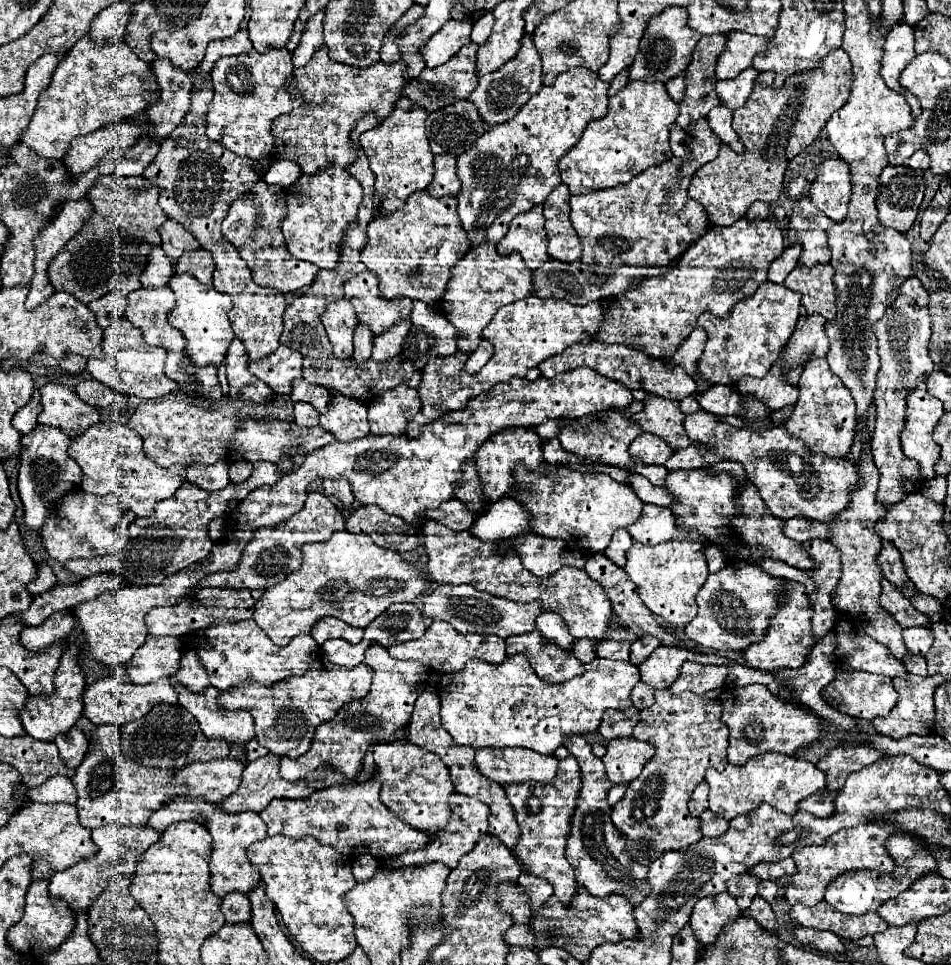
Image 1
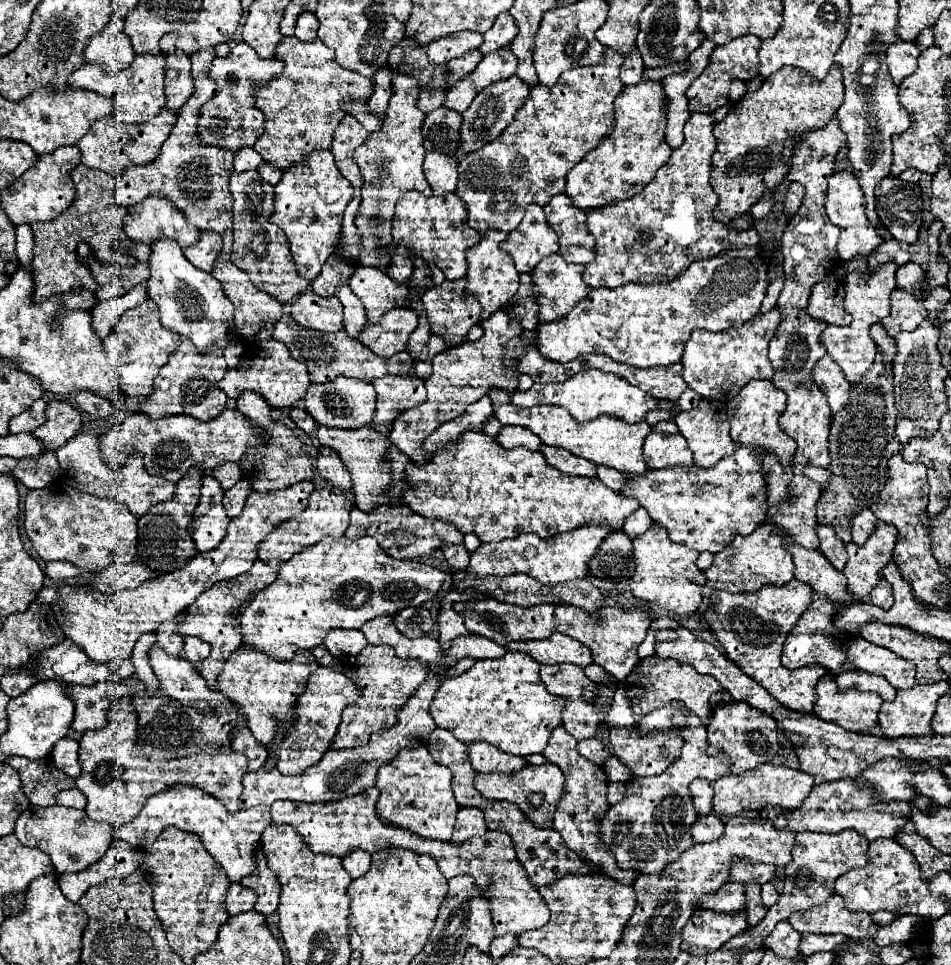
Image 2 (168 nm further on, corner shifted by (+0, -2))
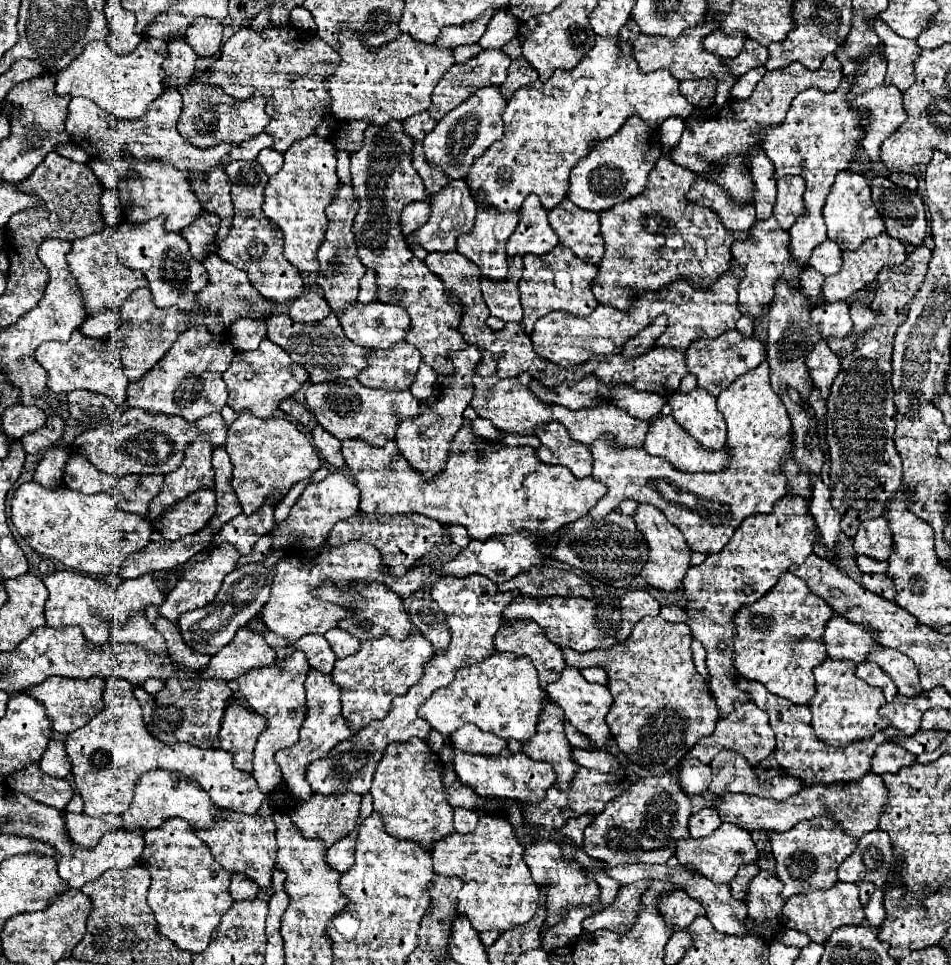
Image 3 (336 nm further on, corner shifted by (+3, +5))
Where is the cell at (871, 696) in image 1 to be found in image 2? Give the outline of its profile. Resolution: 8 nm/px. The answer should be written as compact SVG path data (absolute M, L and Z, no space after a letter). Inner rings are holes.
M853 670L853 672L845 672L837 676L837 684L841 688L859 688L859 690L869 690L879 694L883 700L891 702L895 698L895 688L881 676L869 674L869 672L861 672L861 670Z

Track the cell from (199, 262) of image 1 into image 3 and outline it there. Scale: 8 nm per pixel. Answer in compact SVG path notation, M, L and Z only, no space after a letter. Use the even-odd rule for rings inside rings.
M202 213L190 227L186 227L182 231L182 237L188 241L190 245L190 255L196 261L204 261L206 259L206 245L210 245L210 241L214 241L216 231L218 231L220 219L212 213Z

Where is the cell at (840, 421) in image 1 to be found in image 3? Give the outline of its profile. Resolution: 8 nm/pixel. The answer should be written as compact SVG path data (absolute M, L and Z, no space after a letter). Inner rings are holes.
M820 339L818 345L814 345L812 353L806 357L806 365L816 389L822 393L822 397L828 399L832 381L840 373L840 357L830 351L824 339Z

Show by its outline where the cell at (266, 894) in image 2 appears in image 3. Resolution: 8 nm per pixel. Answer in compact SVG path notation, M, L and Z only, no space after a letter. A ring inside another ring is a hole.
M228 811L216 821L210 829L196 829L196 835L210 847L212 857L230 873L242 873L250 877L258 887L270 889L274 857L276 857L276 839L274 839L274 821L270 817L242 815Z

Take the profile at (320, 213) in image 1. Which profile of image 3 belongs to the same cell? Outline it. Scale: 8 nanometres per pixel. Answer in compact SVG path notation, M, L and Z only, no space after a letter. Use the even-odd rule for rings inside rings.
M310 135L302 141L290 145L284 153L282 169L270 177L264 197L264 213L270 221L278 225L284 235L284 257L300 271L318 271L318 245L326 233L326 205L334 197L340 179L336 175L336 153L334 145L318 135Z

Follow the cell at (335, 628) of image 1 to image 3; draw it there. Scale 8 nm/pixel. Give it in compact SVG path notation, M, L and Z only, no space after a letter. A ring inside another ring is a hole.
M338 627L330 629L324 637L328 639L328 643L330 643L330 647L332 647L332 651L336 653L338 659L354 655L358 651L358 647L360 647L360 639L358 637L350 635L350 633L346 633L346 631L338 629Z

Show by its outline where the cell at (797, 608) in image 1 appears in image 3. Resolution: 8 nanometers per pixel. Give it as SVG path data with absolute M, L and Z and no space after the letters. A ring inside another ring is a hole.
M842 615L830 617L824 629L822 643L826 645L826 653L830 659L852 661L856 665L866 661L870 651L880 649L880 645L874 641L874 633L866 631L862 625L850 623Z

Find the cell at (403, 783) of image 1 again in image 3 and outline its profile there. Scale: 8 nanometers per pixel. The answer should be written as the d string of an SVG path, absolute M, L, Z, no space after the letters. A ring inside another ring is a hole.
M422 739L392 743L386 749L374 773L370 795L374 811L380 813L384 827L392 837L412 839L430 849L434 841L454 833L454 809L446 801L446 789L442 785L442 763Z

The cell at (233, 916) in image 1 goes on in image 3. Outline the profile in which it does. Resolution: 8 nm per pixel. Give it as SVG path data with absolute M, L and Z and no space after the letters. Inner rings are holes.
M234 873L230 881L230 895L234 901L244 901L244 899L254 899L258 893L258 885L250 881L248 877Z

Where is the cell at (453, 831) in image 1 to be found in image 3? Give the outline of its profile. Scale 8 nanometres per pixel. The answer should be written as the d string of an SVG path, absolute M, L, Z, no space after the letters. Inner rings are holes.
M454 809L454 829L456 833L470 833L478 823L478 813L470 813L470 809Z

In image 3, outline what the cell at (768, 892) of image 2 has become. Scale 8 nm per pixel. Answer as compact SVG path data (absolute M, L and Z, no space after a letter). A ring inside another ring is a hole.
M760 871L752 883L746 889L746 899L744 903L748 905L748 919L750 921L770 921L770 925L774 927L774 933L778 933L782 927L776 927L780 923L782 917L782 883L778 877L770 875L768 871Z

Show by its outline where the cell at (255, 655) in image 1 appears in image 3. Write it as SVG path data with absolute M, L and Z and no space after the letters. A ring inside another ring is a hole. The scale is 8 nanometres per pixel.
M292 653L282 661L282 665L274 663L270 667L258 667L250 669L250 673L236 679L238 691L246 697L250 709L258 715L262 715L268 723L268 729L260 733L256 751L254 751L254 771L252 777L258 781L258 787L262 793L270 795L278 781L282 781L282 773L278 769L278 763L274 761L274 753L284 747L292 747L298 741L298 729L304 721L304 709L306 709L306 697L304 697L304 679L310 671L310 665L306 661L304 653Z

